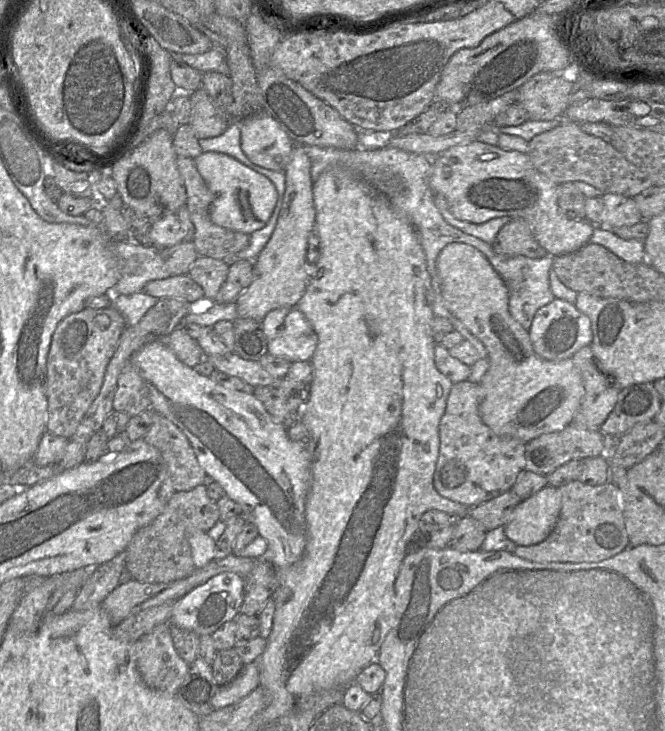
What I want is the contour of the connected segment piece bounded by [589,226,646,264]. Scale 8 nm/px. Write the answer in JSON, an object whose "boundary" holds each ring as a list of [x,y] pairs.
{"boundary":[[[595,226],[589,244],[601,245],[627,263],[638,264],[646,260],[644,241],[622,239],[607,228]]]}

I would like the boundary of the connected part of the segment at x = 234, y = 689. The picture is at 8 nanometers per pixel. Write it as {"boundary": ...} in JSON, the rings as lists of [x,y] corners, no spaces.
{"boundary":[[[258,661],[244,665],[240,673],[228,684],[219,687],[211,700],[213,710],[233,705],[254,689],[260,686],[260,670]]]}

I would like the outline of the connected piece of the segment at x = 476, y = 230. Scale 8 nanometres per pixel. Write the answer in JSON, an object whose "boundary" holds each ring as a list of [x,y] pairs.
{"boundary":[[[436,195],[434,202],[448,224],[466,234],[475,236],[490,244],[493,243],[494,238],[496,237],[500,229],[511,219],[507,216],[502,216],[490,219],[489,221],[486,221],[482,224],[475,224],[457,219],[450,211],[448,203],[442,196]]]}

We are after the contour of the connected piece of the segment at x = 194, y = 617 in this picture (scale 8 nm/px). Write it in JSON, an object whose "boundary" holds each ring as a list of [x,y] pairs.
{"boundary":[[[219,573],[174,602],[170,623],[199,636],[211,635],[227,621],[236,620],[243,602],[244,586],[245,578],[239,574]]]}

